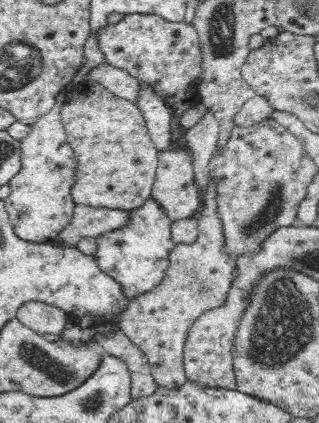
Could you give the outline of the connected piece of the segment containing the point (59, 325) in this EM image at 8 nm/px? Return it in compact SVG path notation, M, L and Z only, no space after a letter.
M41 301L24 302L17 309L16 318L40 335L60 334L69 319L65 311Z

